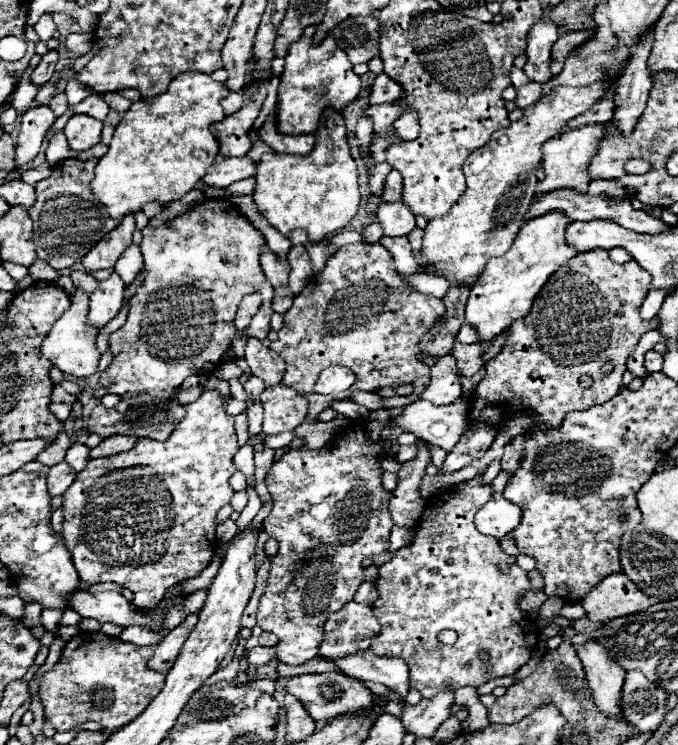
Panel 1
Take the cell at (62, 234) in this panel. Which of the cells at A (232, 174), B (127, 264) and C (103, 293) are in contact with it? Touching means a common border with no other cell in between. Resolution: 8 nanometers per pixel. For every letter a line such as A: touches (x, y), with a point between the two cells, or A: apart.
A: apart
B: apart
C: apart

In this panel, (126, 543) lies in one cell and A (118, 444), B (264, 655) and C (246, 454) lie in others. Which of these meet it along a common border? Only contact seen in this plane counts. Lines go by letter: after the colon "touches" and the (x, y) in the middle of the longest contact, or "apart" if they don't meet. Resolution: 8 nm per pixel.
A: touches (121, 451)
B: apart
C: touches (233, 459)

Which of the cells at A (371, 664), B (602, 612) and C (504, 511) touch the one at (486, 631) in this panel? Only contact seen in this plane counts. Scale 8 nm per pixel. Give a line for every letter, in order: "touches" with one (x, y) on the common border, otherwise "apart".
A: touches (395, 657)
B: apart
C: touches (476, 514)

